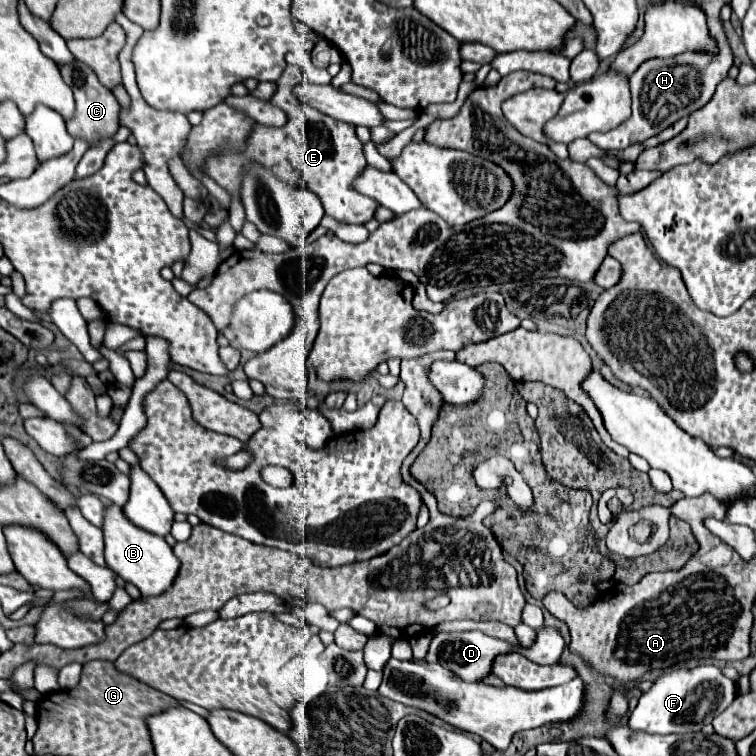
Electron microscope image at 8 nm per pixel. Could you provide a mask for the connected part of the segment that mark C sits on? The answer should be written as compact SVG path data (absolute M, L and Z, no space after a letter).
M74 61L72 65L58 65L62 79L66 81L66 85L70 85L74 99L76 99L76 111L72 121L66 121L68 133L72 137L84 137L90 145L94 145L96 141L104 139L104 137L112 137L118 131L118 115L120 115L120 105L116 101L116 97L112 95L112 91L108 91L98 75L88 69L88 65Z

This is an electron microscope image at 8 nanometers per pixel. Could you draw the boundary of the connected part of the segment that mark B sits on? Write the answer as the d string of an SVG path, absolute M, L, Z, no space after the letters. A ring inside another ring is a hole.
M110 503L104 509L104 523L102 523L104 543L106 543L106 563L108 567L118 573L124 581L134 583L142 595L160 595L164 589L168 589L178 573L180 561L174 557L170 545L164 541L164 537L148 533L144 529L138 529L128 517L124 515L122 507Z

